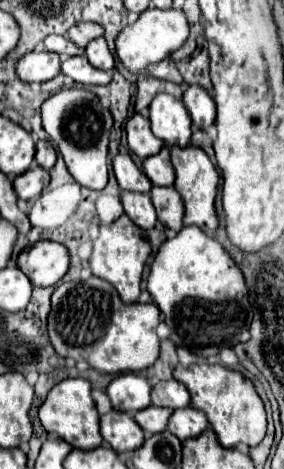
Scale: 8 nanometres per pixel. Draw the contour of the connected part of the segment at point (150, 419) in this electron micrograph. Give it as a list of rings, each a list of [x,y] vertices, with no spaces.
[[[148,406],[140,412],[136,412],[134,420],[140,424],[140,428],[146,434],[156,434],[156,432],[164,432],[168,426],[168,420],[172,416],[172,408],[156,408],[156,406]]]

